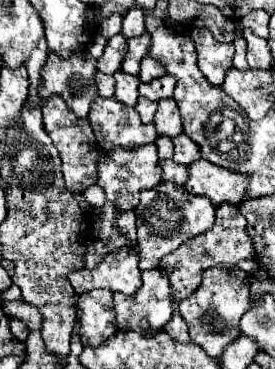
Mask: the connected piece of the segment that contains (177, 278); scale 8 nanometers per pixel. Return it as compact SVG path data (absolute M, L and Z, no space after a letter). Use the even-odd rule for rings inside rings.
M223 203L221 207L217 207L217 215L215 215L215 225L209 233L197 235L195 239L189 239L183 247L179 247L179 251L173 251L171 255L163 257L163 261L159 263L159 271L169 275L171 281L171 301L173 301L173 317L171 321L163 327L163 331L175 341L175 343L187 343L189 333L187 333L187 323L183 323L181 315L179 315L179 303L183 299L187 299L201 283L201 273L209 267L215 265L235 265L241 259L251 259L253 257L253 247L251 247L251 239L247 239L247 223L241 215L241 211L237 209L237 205L227 205Z

